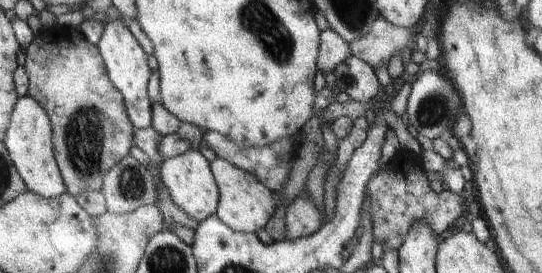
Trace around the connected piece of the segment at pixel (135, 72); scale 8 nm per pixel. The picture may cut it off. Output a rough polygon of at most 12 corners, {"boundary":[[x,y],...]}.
{"boundary":[[124,21],[97,45],[135,129],[153,127],[148,55]]}

